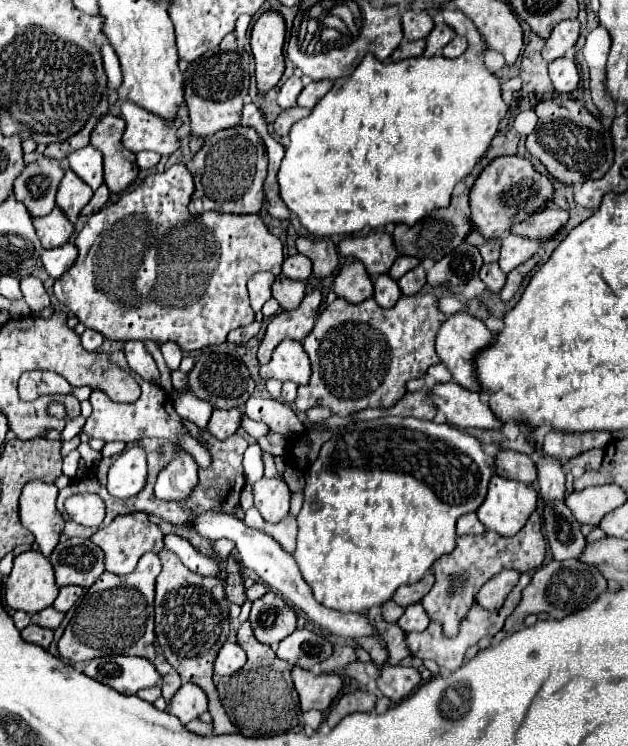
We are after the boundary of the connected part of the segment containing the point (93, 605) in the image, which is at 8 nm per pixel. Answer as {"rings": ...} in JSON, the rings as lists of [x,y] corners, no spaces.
{"rings":[[[147,552],[139,558],[137,568],[127,576],[101,574],[97,582],[85,592],[81,604],[75,610],[75,616],[69,620],[61,640],[59,656],[67,662],[87,662],[99,656],[141,656],[149,662],[155,662],[155,626],[153,626],[153,594],[155,578],[161,572],[159,556]]]}

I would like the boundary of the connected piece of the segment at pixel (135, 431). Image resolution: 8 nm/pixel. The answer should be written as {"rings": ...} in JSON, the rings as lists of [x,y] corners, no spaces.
{"rings":[[[135,374],[135,380],[141,386],[141,398],[133,404],[121,404],[121,402],[113,402],[109,400],[107,394],[103,394],[101,390],[95,390],[91,394],[91,406],[93,406],[93,414],[87,418],[85,424],[85,432],[91,438],[101,438],[105,442],[115,442],[115,440],[139,440],[145,436],[153,436],[153,438],[169,438],[173,440],[177,446],[177,436],[179,434],[187,434],[185,426],[181,424],[181,418],[177,416],[177,412],[173,410],[173,402],[171,398],[161,390],[159,384],[147,382],[143,378],[139,378]]]}

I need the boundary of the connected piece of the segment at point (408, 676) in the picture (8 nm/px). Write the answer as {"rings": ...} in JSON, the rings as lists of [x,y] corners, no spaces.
{"rings":[[[381,666],[379,678],[377,678],[377,688],[381,690],[383,696],[387,696],[393,702],[401,702],[407,698],[421,682],[421,676],[415,668],[405,668],[405,666]]]}

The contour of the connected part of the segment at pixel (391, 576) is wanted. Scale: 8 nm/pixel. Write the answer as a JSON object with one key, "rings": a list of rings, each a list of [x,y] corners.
{"rings":[[[385,416],[385,418],[375,418],[375,420],[359,420],[355,424],[349,424],[341,430],[337,430],[333,434],[333,438],[321,446],[319,458],[307,470],[305,490],[303,490],[305,502],[303,502],[301,512],[297,514],[299,532],[297,532],[297,550],[293,556],[295,556],[295,562],[299,564],[299,570],[305,578],[305,582],[311,586],[317,602],[321,602],[333,610],[341,610],[341,612],[363,612],[371,606],[381,606],[387,600],[391,600],[391,596],[395,594],[395,590],[399,586],[419,582],[439,556],[453,550],[457,518],[461,514],[475,512],[481,506],[481,502],[485,500],[489,480],[495,474],[493,466],[495,466],[493,458],[481,450],[481,444],[473,436],[469,436],[449,424],[435,424],[435,422],[431,424],[427,420],[417,420],[417,418]]]}

